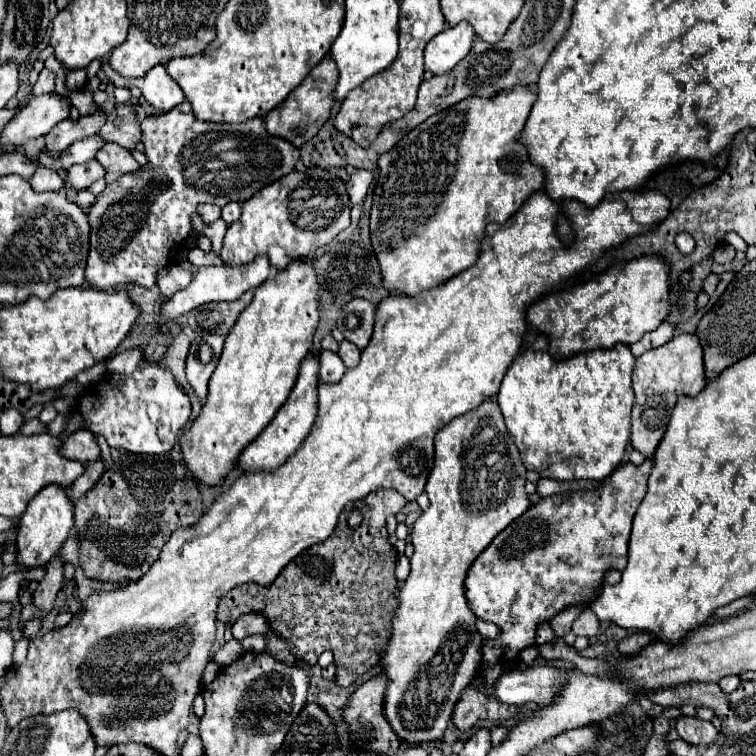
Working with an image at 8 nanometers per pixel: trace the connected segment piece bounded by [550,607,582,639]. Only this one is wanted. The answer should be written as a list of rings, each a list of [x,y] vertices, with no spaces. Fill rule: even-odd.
[[[570,607],[568,611],[562,611],[560,615],[556,615],[554,619],[550,619],[550,627],[556,635],[556,639],[564,639],[566,633],[570,633],[570,627],[572,627],[572,621],[578,617],[582,609],[576,609],[576,607]]]

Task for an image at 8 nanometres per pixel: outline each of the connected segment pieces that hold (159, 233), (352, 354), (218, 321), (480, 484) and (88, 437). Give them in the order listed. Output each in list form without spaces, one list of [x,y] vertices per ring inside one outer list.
[[[188,101],[162,115],[142,121],[142,143],[148,163],[136,173],[124,173],[88,207],[90,255],[86,283],[100,291],[138,283],[154,287],[156,273],[170,265],[192,233],[192,217],[202,203],[244,203],[262,187],[288,175],[300,151],[268,135],[260,117],[244,123],[198,121]]]
[[[342,341],[342,343],[340,343],[338,355],[342,357],[342,361],[344,361],[344,365],[346,365],[348,369],[356,367],[358,361],[360,361],[360,349],[358,349],[354,343],[350,343],[350,341]]]
[[[246,291],[240,299],[232,303],[208,303],[204,307],[198,307],[196,311],[186,315],[186,323],[198,333],[198,335],[222,335],[226,337],[232,325],[236,323],[238,315],[244,311],[244,307],[252,301],[254,291]]]
[[[488,399],[476,411],[452,419],[440,433],[436,433],[434,467],[426,483],[430,507],[416,519],[412,529],[412,571],[400,589],[400,605],[394,617],[394,631],[382,655],[384,673],[390,677],[388,695],[384,697],[386,715],[396,735],[400,735],[404,741],[438,741],[446,731],[464,689],[478,677],[484,637],[478,633],[478,619],[468,607],[464,581],[480,551],[484,551],[484,547],[488,547],[488,543],[508,523],[518,519],[518,515],[530,507],[524,483],[526,467],[504,425],[496,399]]]
[[[78,429],[66,437],[60,437],[60,441],[64,443],[60,453],[68,459],[86,463],[86,461],[96,461],[100,457],[100,447],[96,443],[96,437],[88,429]]]

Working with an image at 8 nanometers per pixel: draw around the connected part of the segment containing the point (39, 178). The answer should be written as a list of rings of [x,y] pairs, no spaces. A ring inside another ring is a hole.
[[[40,167],[40,171],[36,171],[36,175],[30,179],[30,185],[34,191],[44,193],[44,191],[60,191],[64,187],[64,181],[56,171]]]

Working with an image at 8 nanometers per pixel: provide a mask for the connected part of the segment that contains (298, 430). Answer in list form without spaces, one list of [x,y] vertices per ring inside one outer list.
[[[306,357],[300,363],[298,379],[284,401],[284,405],[278,409],[274,419],[264,427],[264,431],[240,453],[236,467],[246,473],[246,471],[276,471],[282,467],[302,445],[302,441],[308,437],[310,427],[314,425],[314,417],[318,411],[318,395],[314,395],[314,387],[318,387],[318,359],[316,357]]]

